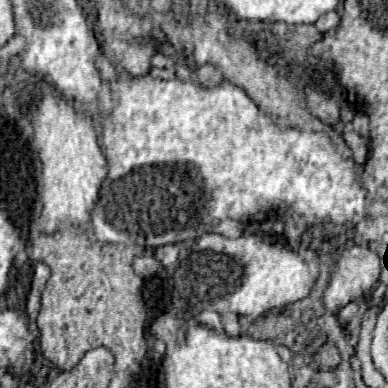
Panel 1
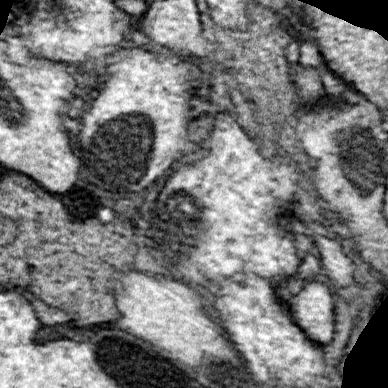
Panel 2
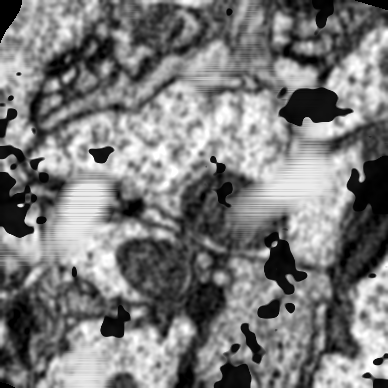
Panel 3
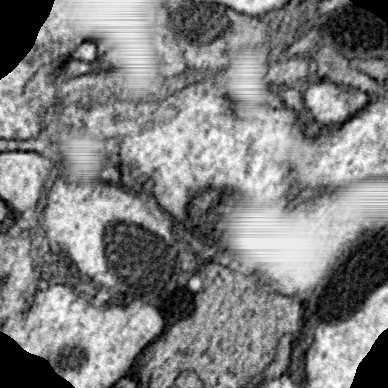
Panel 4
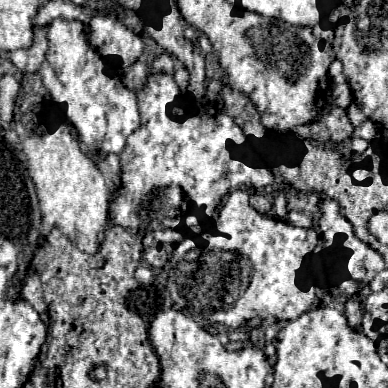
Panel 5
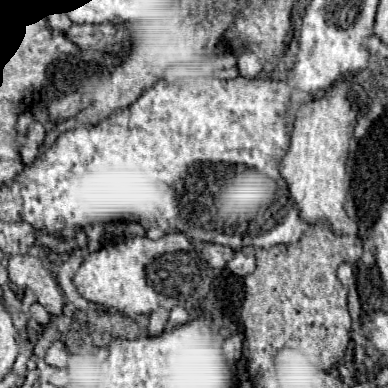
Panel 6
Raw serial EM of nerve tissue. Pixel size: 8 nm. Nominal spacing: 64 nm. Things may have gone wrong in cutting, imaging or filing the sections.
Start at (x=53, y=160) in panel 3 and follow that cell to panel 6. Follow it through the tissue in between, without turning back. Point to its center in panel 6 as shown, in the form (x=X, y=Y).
(x=201, y=156)

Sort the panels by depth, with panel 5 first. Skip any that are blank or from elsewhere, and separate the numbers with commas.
5, 2, 4, 3, 1, 6

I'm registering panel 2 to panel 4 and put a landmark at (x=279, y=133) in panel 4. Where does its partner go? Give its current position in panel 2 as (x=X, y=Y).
(x=272, y=263)

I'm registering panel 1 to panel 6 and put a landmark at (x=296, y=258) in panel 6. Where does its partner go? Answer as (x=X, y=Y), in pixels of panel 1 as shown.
(x=91, y=258)

